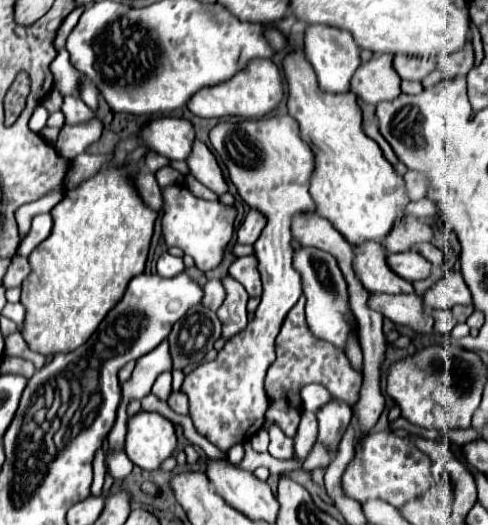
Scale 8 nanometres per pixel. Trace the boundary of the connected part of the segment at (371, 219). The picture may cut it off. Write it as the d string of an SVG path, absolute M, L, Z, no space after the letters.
M302 49L284 55L282 71L288 83L288 113L298 121L300 137L314 153L310 193L316 203L316 213L332 221L352 245L364 241L382 243L384 235L406 213L404 205L408 203L408 197L404 193L404 179L384 159L376 141L362 131L362 113L356 95L350 91L322 91Z

